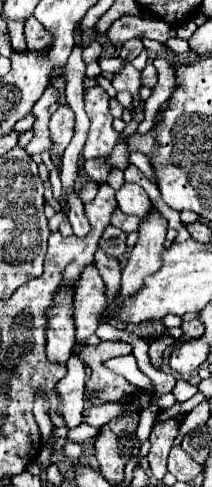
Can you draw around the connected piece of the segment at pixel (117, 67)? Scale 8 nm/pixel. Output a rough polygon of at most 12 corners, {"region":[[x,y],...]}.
{"region":[[120,57],[99,58],[103,71],[118,74],[123,67]]}

